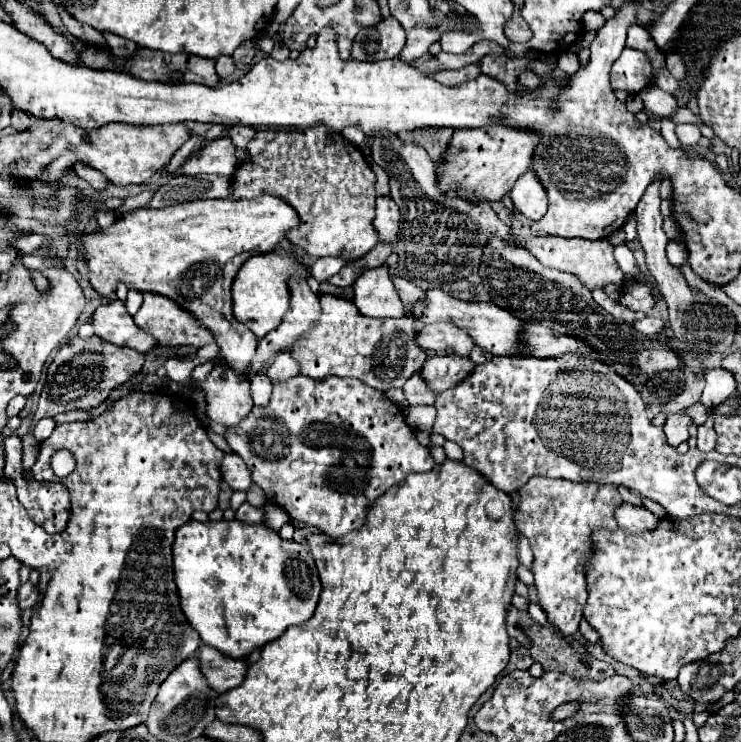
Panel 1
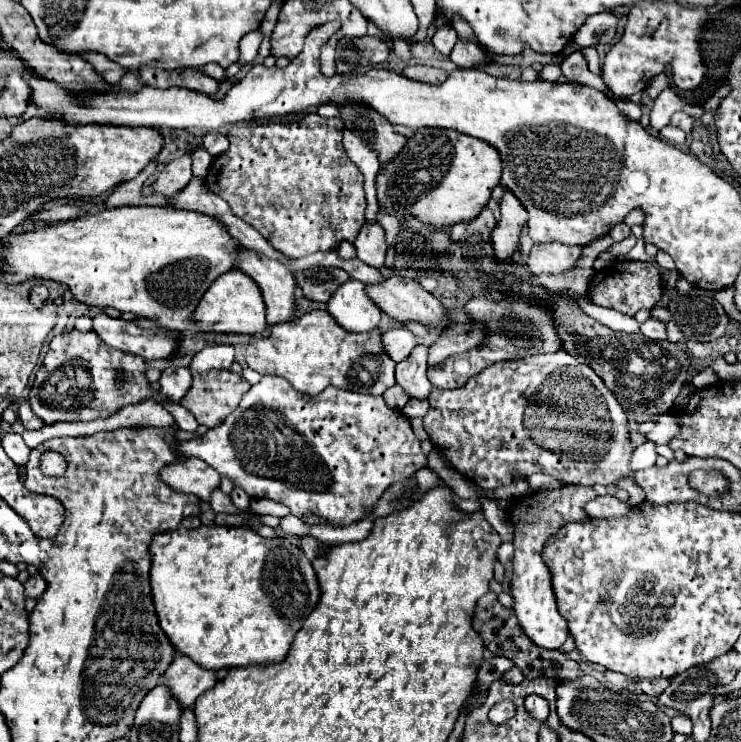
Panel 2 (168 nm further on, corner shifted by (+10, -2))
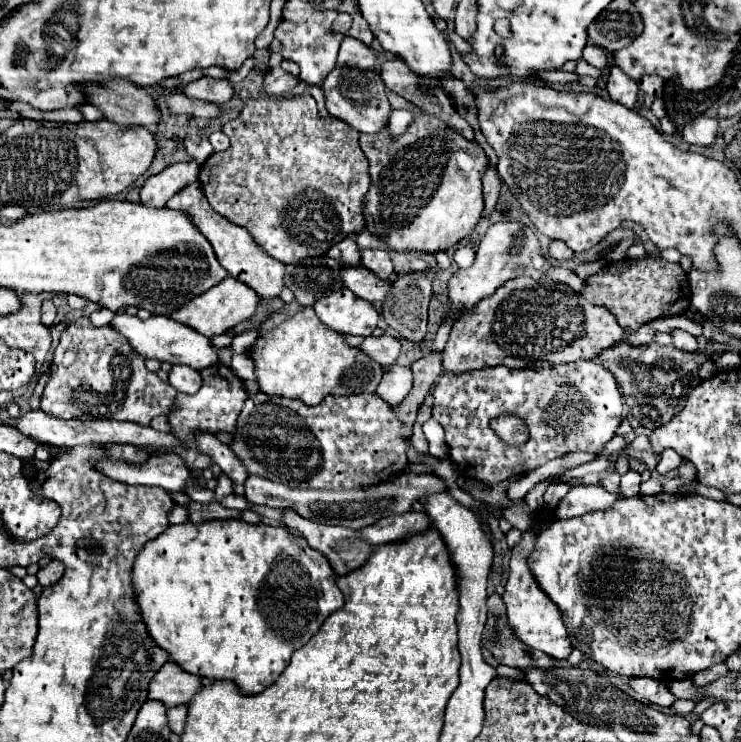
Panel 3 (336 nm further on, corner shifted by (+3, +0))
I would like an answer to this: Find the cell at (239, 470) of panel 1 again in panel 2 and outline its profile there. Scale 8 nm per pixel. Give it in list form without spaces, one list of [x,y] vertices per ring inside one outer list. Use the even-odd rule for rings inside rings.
[[[197,457],[177,459],[175,463],[169,463],[169,467],[163,467],[159,471],[159,479],[167,483],[173,491],[185,493],[185,495],[197,495],[203,501],[209,501],[211,493],[219,487],[221,475],[209,467],[205,461]]]

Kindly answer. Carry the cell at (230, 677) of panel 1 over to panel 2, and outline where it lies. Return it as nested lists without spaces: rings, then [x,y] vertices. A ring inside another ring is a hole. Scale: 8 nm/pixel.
[[[175,655],[173,663],[159,679],[159,685],[165,685],[181,707],[193,707],[195,699],[215,683],[217,677],[213,671],[197,669],[191,659],[185,659],[185,655]]]

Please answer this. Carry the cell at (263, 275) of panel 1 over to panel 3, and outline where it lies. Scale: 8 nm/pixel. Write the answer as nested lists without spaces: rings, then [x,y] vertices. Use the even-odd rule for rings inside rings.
[[[226,277],[220,285],[216,285],[216,289],[210,289],[208,293],[202,293],[200,297],[188,301],[182,309],[174,311],[170,317],[184,325],[190,325],[204,337],[214,337],[214,335],[222,335],[230,327],[236,327],[238,323],[248,321],[256,313],[258,301],[260,301],[260,297],[254,289],[248,289],[248,285],[244,285],[242,281]]]

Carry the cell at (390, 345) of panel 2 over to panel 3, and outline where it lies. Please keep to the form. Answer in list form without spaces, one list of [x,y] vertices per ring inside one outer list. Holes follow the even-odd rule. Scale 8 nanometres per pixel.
[[[380,335],[380,337],[366,337],[366,341],[360,345],[360,349],[370,355],[374,361],[380,365],[394,365],[400,349],[402,349],[402,339],[394,335]]]

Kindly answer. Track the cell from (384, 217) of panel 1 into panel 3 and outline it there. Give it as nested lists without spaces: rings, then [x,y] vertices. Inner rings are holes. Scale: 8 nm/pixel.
[[[362,249],[362,265],[370,271],[374,271],[380,279],[388,279],[394,273],[392,261],[388,251],[380,249]]]

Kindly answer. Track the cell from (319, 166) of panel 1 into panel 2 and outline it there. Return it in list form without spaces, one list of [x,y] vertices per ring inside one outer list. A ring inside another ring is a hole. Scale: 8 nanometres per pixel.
[[[305,113],[303,117],[299,119],[293,119],[293,121],[285,121],[285,123],[239,123],[239,125],[231,125],[227,129],[227,137],[231,141],[229,149],[215,157],[211,167],[209,167],[209,173],[207,177],[203,179],[207,189],[217,193],[221,199],[225,199],[229,203],[229,207],[233,209],[233,213],[243,219],[245,223],[249,223],[253,229],[257,229],[269,243],[275,251],[283,253],[285,257],[289,259],[299,259],[299,257],[305,257],[305,255],[311,255],[311,253],[317,253],[317,251],[333,251],[341,241],[355,241],[355,237],[359,235],[361,227],[363,227],[363,213],[365,213],[365,191],[363,191],[363,173],[359,171],[359,167],[347,157],[343,145],[341,145],[341,137],[343,137],[343,121],[339,117],[331,117],[331,119],[325,119],[317,113]]]

